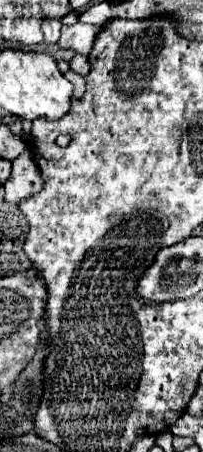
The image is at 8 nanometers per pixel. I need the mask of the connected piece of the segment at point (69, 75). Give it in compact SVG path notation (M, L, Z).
M72 69L66 71L64 77L66 77L68 81L72 81L72 85L74 85L74 97L80 97L80 95L84 97L84 91L86 91L86 81L84 81L84 77L78 75L78 73L74 73Z

